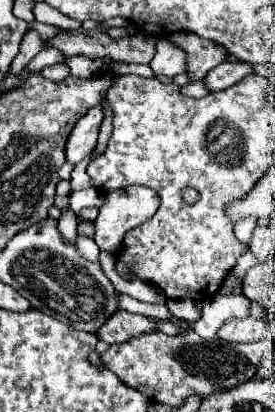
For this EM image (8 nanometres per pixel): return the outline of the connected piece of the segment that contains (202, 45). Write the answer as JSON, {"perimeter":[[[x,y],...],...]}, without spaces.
{"perimeter":[[[174,33],[170,35],[170,39],[188,53],[188,73],[192,75],[192,81],[198,81],[202,75],[226,61],[226,57],[230,55],[224,47],[192,33]]]}

